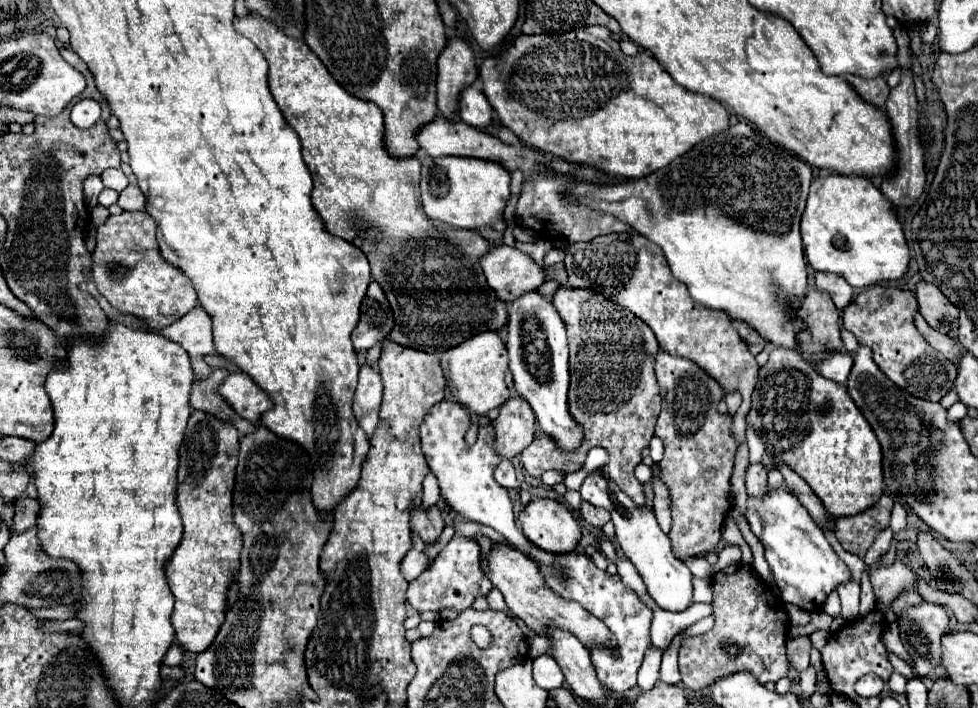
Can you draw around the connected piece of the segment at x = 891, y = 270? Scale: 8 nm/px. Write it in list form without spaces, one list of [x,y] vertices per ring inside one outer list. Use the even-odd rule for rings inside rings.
[[[844,175],[816,177],[810,187],[800,229],[802,229],[804,253],[810,267],[814,271],[830,271],[830,273],[842,275],[852,287],[862,289],[882,281],[896,281],[896,279],[902,279],[908,271],[910,249],[906,245],[906,237],[896,217],[896,211],[892,203],[886,201],[882,191],[864,177],[844,177]]]

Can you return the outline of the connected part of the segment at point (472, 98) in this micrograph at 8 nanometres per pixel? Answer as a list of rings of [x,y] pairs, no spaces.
[[[474,85],[460,95],[460,119],[472,127],[488,127],[492,123],[492,105]]]

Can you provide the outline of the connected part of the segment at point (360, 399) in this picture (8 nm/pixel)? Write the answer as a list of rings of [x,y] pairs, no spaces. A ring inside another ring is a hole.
[[[364,363],[360,367],[358,377],[358,389],[354,395],[354,415],[358,423],[362,423],[362,429],[370,437],[374,429],[378,427],[378,411],[382,401],[382,377],[380,371],[372,365]]]

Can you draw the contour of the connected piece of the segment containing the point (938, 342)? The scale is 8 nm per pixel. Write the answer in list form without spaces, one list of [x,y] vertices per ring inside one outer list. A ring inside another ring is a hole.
[[[916,313],[914,315],[914,325],[918,327],[918,331],[922,333],[922,337],[936,349],[936,351],[940,351],[946,359],[950,359],[950,361],[958,361],[958,357],[960,357],[960,347],[958,347],[958,343],[954,341],[954,339],[950,339],[950,337],[946,337],[946,335],[942,335],[942,333],[938,333],[936,329],[932,329],[926,321],[924,321],[924,317],[920,315],[920,313]]]

